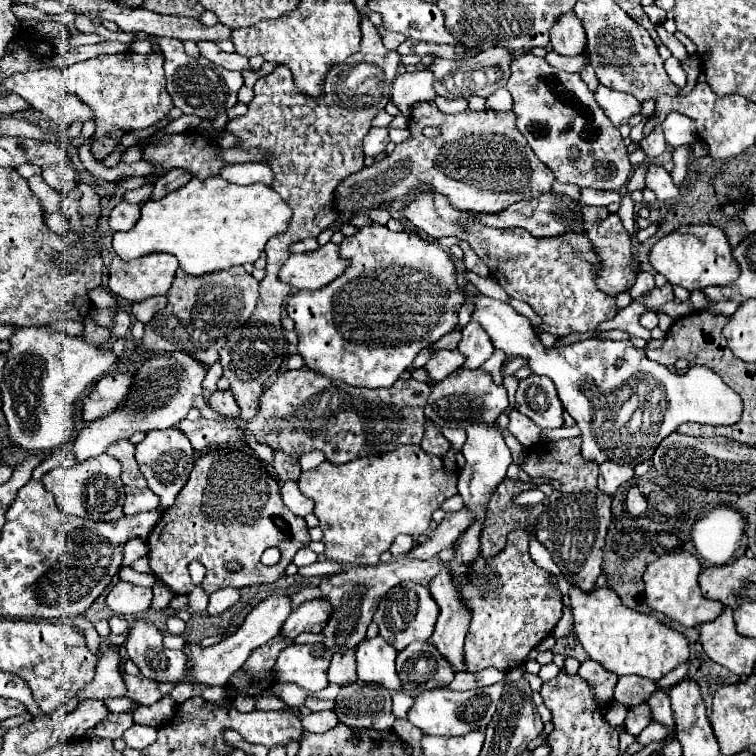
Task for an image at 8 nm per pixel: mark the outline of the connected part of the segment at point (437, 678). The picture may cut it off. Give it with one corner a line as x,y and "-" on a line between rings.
413,642
397,654
397,674
403,682
403,690
413,694
413,690
423,692
449,686
455,670
431,642

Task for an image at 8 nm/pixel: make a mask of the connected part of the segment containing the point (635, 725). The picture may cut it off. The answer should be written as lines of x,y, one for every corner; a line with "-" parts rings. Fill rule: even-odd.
647,702
629,708
629,714
627,714
627,732
629,734
637,736
643,728
649,726
649,722
651,722
651,708

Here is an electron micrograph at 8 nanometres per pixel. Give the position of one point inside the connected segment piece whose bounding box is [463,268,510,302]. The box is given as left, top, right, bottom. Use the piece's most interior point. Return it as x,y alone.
491,288

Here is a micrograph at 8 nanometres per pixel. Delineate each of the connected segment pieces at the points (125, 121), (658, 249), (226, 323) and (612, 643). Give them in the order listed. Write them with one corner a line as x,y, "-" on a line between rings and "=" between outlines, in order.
105,54
65,68
65,86
71,94
77,94
95,114
93,140
105,138
115,130
149,128
159,122
171,108
171,96
165,90
161,54
=
697,224
697,226
681,226
675,232
661,238
649,254
649,262
653,268
663,274
671,284
679,284
693,290
703,290
705,286
725,286
739,278
741,268
733,258
733,248
729,244
727,234
713,224
=
243,266
213,272
209,276
189,276
177,270
167,300
165,310
157,312
145,326
143,346
155,354
179,350
203,366
211,366
219,360
219,350
225,346
229,334
253,314
259,300
259,280
245,272
=
571,586
569,600
575,618
573,628
577,640
581,642
589,658
597,660
609,672
647,676
657,682
677,664
687,662
689,644
683,634
679,634
671,626
665,626
651,614
627,608
611,588
603,586
599,590
583,592
579,586

